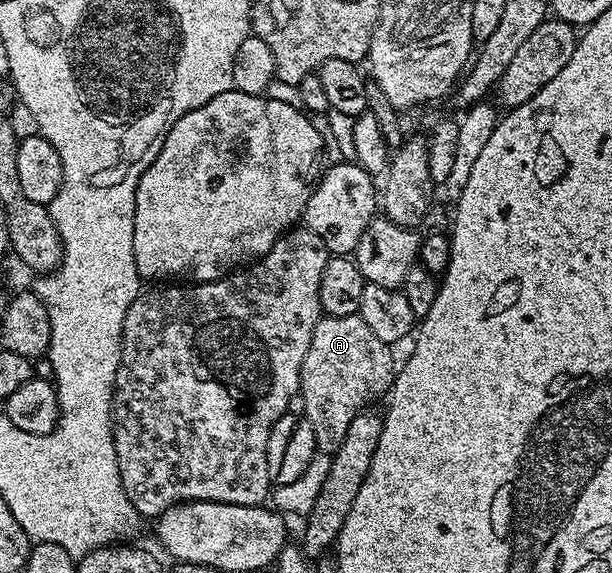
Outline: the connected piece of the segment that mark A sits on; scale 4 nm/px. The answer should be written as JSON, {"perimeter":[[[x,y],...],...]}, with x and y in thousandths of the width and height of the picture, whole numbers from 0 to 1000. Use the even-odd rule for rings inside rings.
{"perimeter":[[[587,548],[521,555],[490,651],[500,731],[510,742],[520,787],[542,791],[562,770],[575,735],[600,716],[609,696],[632,688],[644,672],[647,632],[639,600],[614,588]]]}

